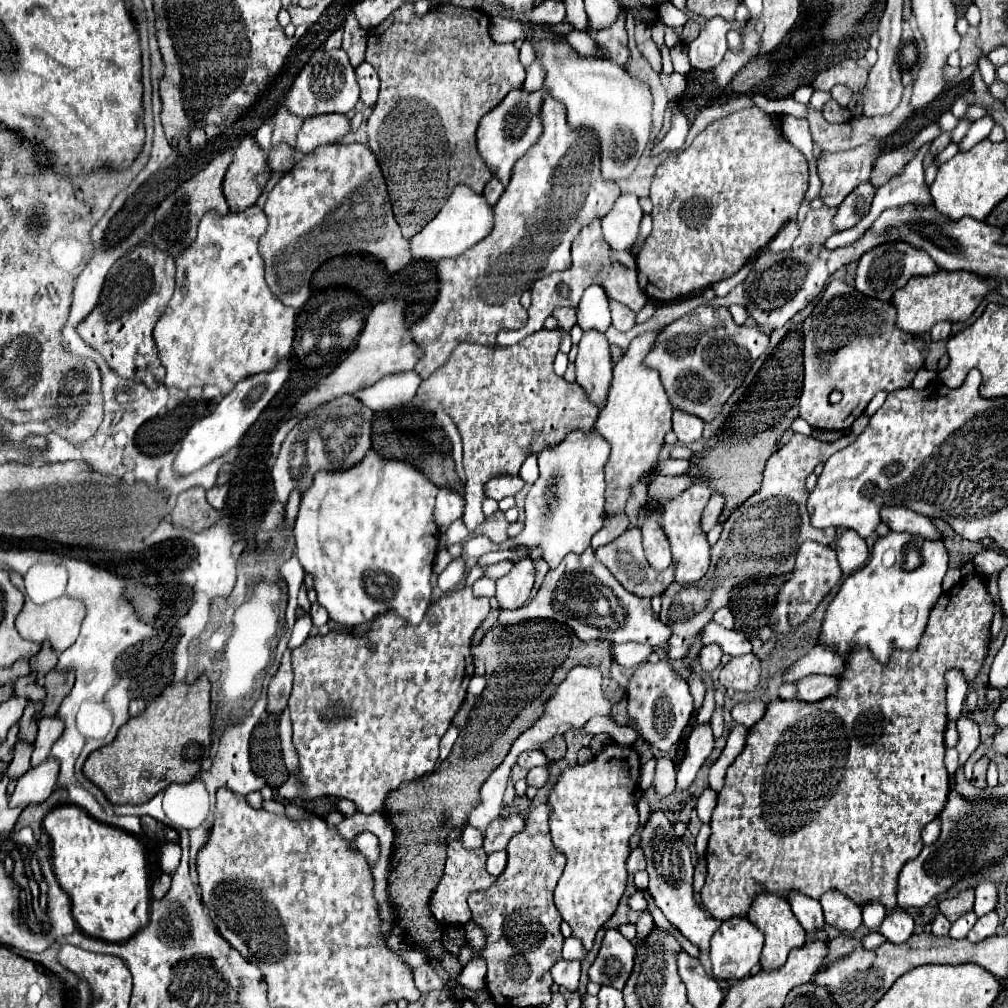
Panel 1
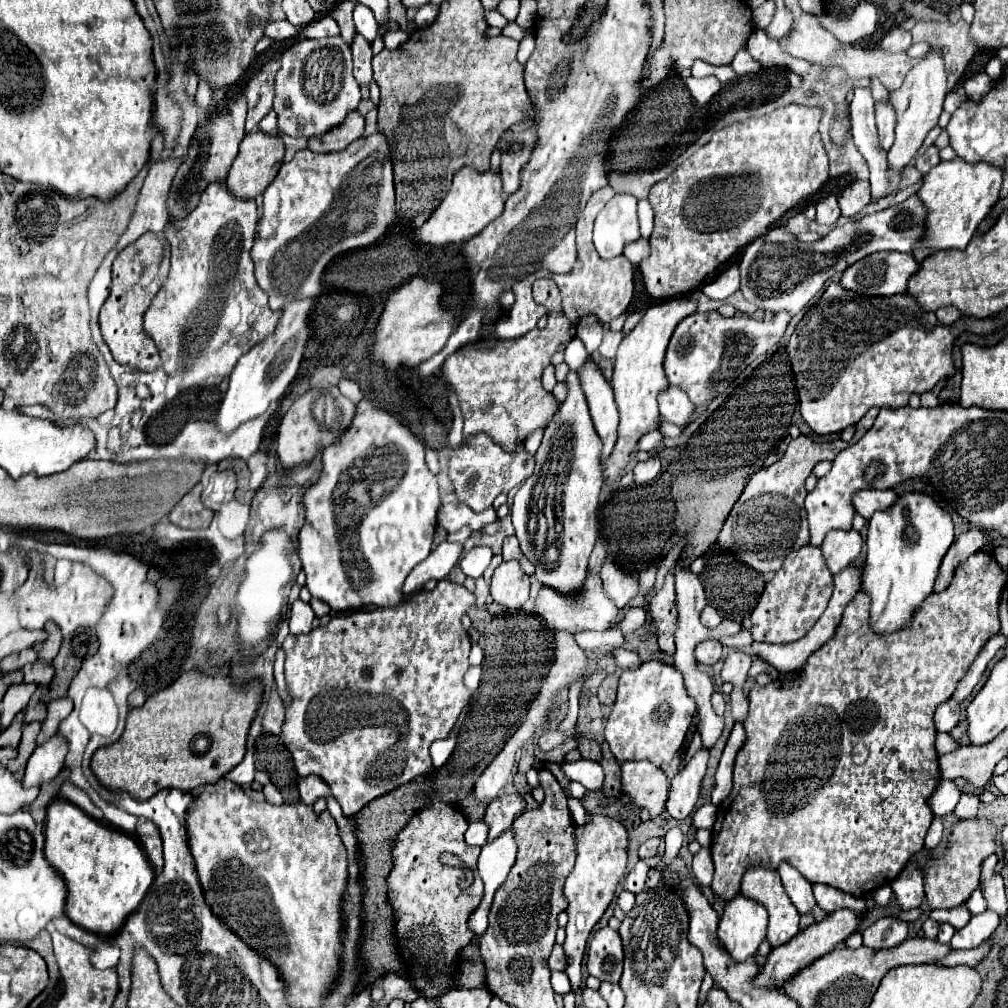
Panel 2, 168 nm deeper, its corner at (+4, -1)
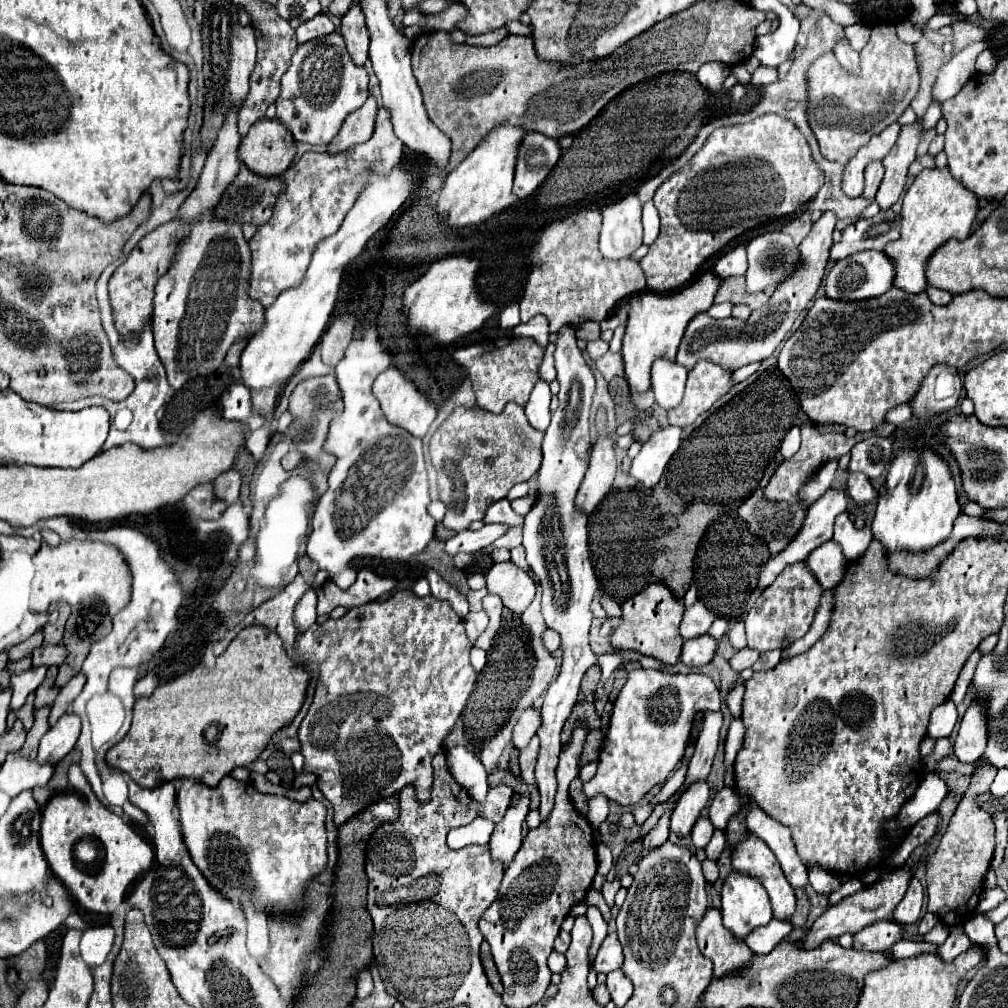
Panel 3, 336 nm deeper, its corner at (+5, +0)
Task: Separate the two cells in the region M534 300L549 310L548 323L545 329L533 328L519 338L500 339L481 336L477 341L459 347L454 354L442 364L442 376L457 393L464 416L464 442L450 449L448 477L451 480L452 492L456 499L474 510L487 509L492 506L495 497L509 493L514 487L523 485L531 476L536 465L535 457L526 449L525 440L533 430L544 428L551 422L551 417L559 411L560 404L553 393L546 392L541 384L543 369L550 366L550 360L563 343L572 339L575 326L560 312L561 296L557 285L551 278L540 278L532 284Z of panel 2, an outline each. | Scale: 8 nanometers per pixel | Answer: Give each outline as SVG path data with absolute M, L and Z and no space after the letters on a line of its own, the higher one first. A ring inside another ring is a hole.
M540 278L532 284L532 294L534 300L539 305L546 306L549 310L548 323L545 329L533 328L519 336L519 338L500 339L495 335L491 338L481 336L477 341L459 347L454 354L446 358L442 364L442 376L457 393L460 400L462 415L464 416L464 439L474 436L475 433L487 433L503 449L510 451L517 447L517 443L525 441L527 435L533 430L544 428L551 422L551 417L559 411L560 404L556 401L553 393L546 392L541 384L543 369L550 366L550 360L558 352L558 348L563 343L568 343L572 339L575 326L560 312L561 296L557 285L551 278Z
M475 433L464 439L459 446L450 449L448 456L448 477L453 485L451 491L456 494L456 499L474 510L489 508L498 494L509 493L514 487L523 485L536 465L534 455L526 449L524 441L508 451L487 433Z

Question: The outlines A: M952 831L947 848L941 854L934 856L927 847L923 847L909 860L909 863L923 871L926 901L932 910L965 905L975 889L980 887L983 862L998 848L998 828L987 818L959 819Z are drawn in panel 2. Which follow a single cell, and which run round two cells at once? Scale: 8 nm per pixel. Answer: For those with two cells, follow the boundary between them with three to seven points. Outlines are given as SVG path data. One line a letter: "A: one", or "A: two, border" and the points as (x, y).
A: one

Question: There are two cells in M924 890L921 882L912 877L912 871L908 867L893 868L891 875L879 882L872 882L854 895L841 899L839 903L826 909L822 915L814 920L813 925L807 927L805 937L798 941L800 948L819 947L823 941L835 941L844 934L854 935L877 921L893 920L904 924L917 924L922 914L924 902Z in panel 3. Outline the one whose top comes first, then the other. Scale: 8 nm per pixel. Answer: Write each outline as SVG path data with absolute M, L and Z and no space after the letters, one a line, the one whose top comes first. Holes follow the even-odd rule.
M908 867L893 868L891 875L879 882L872 882L854 895L841 899L839 903L826 909L822 915L814 920L813 925L807 927L805 937L798 941L800 948L819 947L823 941L835 941L844 934L854 935L877 921L890 921L894 918L894 910L900 900L904 898L908 883L912 878L912 871Z
M912 877L908 883L904 898L898 903L894 910L893 921L904 924L917 924L922 914L922 903L924 902L924 890L921 882Z

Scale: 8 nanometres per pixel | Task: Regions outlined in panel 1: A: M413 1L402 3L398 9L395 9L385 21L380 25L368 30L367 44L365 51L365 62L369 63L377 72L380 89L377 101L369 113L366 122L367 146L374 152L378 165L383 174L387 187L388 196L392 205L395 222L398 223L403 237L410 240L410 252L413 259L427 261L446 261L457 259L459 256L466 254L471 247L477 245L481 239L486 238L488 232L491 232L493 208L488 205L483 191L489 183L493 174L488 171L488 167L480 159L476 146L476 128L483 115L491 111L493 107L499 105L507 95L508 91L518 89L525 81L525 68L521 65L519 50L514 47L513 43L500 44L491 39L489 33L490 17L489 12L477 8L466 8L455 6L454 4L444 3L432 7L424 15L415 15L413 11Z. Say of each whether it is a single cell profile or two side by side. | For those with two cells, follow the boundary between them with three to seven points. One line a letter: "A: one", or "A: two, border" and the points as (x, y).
A: two, border (482, 194), (473, 191), (466, 184), (460, 183), (450, 193), (434, 216), (409, 239)

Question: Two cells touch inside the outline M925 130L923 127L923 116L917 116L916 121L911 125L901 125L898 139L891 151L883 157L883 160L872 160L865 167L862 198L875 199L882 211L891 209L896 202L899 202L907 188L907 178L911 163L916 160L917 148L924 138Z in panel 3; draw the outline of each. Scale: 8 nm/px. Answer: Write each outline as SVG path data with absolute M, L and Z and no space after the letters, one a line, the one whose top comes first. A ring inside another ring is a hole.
M917 116L911 125L901 125L895 145L883 157L885 172L874 198L882 211L891 209L902 198L910 165L916 160L917 148L924 135L923 116Z
M872 160L865 167L864 178L865 187L863 187L862 198L874 199L878 192L879 185L885 172L883 160Z

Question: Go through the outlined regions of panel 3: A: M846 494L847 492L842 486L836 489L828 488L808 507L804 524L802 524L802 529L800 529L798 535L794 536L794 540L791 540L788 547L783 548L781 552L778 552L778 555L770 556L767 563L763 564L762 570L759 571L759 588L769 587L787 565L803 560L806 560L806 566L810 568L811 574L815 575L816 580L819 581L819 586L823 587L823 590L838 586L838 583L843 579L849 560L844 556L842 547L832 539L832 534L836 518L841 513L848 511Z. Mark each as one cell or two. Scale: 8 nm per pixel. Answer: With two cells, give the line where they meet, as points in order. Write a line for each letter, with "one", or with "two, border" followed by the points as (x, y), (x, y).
A: two, border (831, 539), (822, 542), (805, 559)

